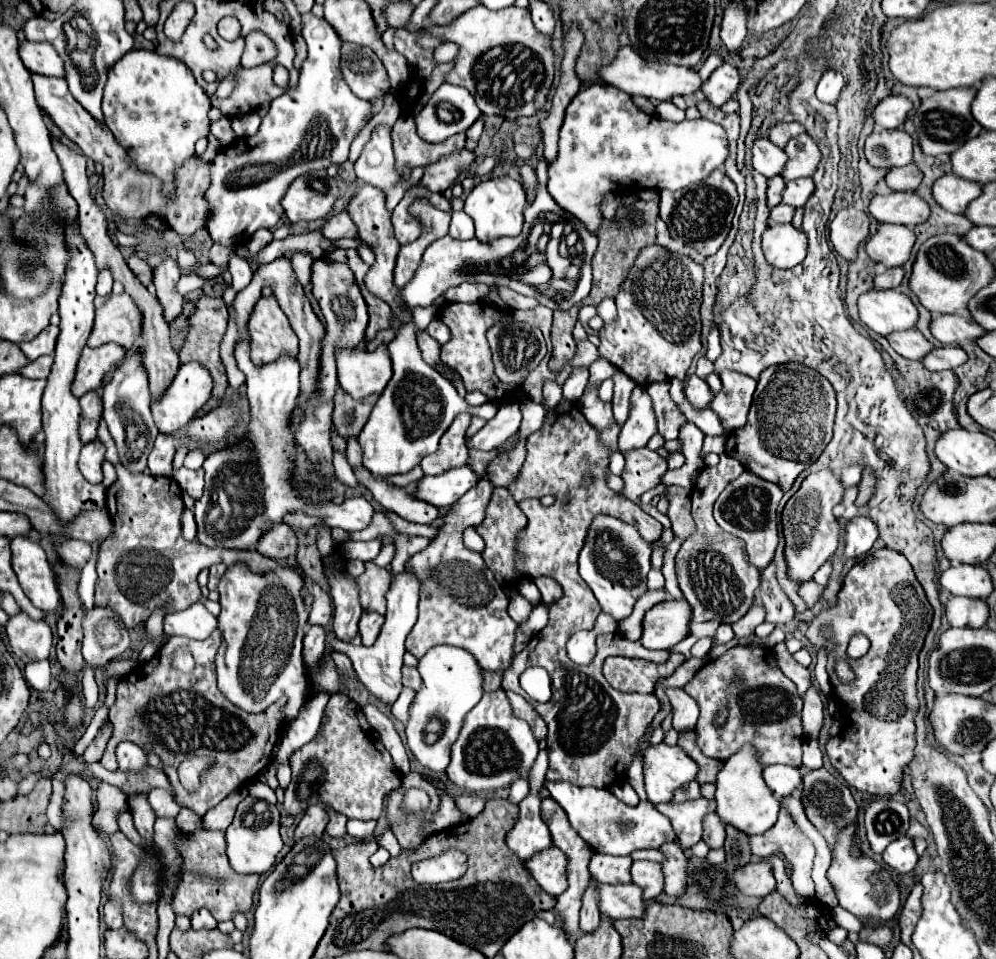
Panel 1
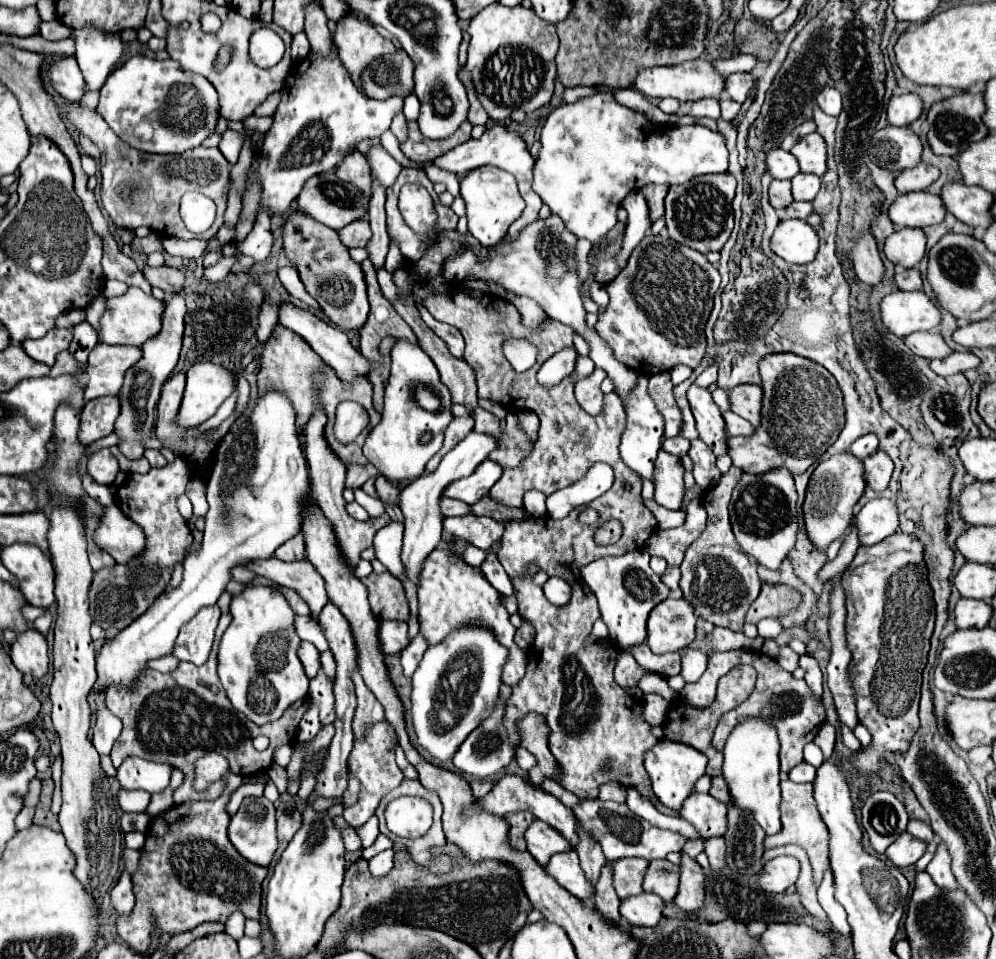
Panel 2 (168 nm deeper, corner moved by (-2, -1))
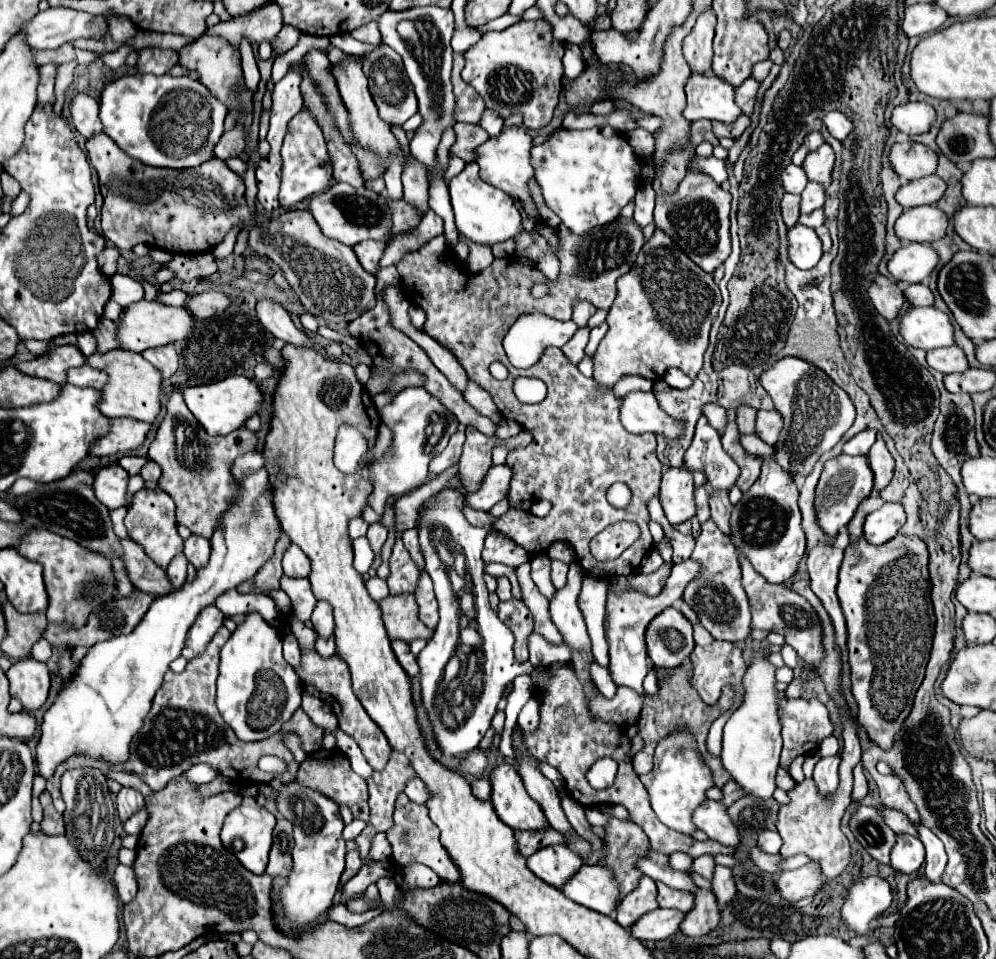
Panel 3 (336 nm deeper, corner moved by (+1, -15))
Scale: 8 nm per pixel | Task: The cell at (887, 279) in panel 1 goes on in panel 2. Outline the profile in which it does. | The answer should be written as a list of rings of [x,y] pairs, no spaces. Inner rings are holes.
[[[917,268],[895,272],[895,284],[899,290],[921,290],[921,274]]]

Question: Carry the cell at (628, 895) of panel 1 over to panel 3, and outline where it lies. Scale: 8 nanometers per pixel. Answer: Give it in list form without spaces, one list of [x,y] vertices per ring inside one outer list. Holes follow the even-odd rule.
[[[656,908],[648,914],[644,914],[632,928],[632,936],[642,940],[642,942],[658,942],[658,940],[666,940],[672,934],[678,932],[680,922],[684,920],[684,912],[680,910],[664,910],[664,908]]]

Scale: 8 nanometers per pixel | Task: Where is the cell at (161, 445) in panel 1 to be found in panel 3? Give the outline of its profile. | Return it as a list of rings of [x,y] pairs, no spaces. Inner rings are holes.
[[[148,460],[142,468],[140,468],[140,476],[144,478],[144,480],[148,480],[148,482],[158,482],[158,478],[160,478],[160,466],[156,464],[156,462],[152,462],[152,460]]]

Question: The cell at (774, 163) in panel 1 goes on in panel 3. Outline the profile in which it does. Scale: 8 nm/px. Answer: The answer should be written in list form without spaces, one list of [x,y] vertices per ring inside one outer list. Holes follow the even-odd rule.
[[[788,164],[784,168],[784,172],[782,172],[782,184],[784,184],[784,190],[786,192],[790,192],[790,194],[802,194],[802,190],[808,184],[808,178],[806,178],[804,168],[794,166],[794,164]]]

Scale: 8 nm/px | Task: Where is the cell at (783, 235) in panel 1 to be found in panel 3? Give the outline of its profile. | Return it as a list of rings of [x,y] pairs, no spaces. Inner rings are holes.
[[[796,224],[794,228],[788,230],[788,240],[790,240],[790,248],[788,248],[790,260],[798,268],[808,270],[816,266],[818,260],[822,258],[822,242],[812,228]]]

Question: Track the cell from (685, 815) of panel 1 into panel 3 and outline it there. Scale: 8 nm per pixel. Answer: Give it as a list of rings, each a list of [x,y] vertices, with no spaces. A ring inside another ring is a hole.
[[[706,800],[700,808],[694,812],[694,824],[704,830],[710,840],[716,840],[724,846],[738,846],[740,844],[740,834],[730,820],[726,806],[722,802]]]

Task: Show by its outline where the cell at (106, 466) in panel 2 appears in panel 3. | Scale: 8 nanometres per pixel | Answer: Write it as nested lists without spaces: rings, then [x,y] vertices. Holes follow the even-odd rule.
[[[110,464],[98,470],[94,480],[94,492],[96,498],[102,500],[104,506],[110,510],[128,506],[128,472],[120,464]]]

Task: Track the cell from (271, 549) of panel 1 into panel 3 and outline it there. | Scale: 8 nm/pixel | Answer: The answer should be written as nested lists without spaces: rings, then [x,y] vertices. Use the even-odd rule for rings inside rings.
[[[290,544],[290,548],[284,552],[282,568],[284,568],[284,576],[292,576],[292,578],[308,576],[310,574],[310,558],[296,544]]]

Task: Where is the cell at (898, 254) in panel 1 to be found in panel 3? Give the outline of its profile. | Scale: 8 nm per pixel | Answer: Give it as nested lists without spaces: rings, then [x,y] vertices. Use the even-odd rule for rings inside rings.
[[[908,242],[892,256],[892,260],[888,262],[888,270],[898,282],[916,284],[926,282],[938,262],[940,258],[930,244]]]

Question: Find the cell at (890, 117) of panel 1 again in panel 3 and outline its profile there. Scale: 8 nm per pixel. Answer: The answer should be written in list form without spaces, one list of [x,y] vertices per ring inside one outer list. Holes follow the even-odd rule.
[[[906,102],[896,106],[892,112],[892,124],[908,136],[928,132],[934,120],[936,110],[928,102]]]

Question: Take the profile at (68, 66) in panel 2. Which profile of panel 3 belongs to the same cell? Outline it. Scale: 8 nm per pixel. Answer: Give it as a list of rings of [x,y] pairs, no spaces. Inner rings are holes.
[[[76,94],[70,104],[70,118],[74,128],[82,134],[82,138],[90,140],[102,134],[102,122],[98,118],[98,100],[86,94]]]

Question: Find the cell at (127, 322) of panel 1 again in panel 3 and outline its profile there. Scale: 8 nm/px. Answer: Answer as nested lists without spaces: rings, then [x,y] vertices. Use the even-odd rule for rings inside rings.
[[[140,300],[140,302],[122,310],[122,316],[118,320],[118,340],[122,344],[120,348],[132,350],[132,352],[142,352],[146,348],[166,346],[166,344],[188,338],[194,330],[194,324],[196,324],[194,314],[184,306],[176,308],[176,306],[162,304],[158,300],[152,300],[152,302]]]

